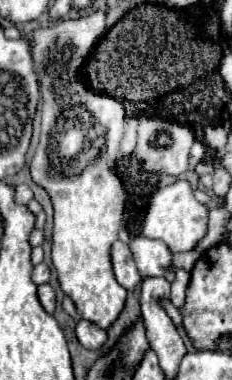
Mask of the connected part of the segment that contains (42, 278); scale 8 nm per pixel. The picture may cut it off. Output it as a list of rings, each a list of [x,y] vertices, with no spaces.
[[[41,262],[41,264],[37,264],[37,266],[33,268],[33,282],[35,282],[37,286],[49,282],[49,266],[47,266],[45,262]]]

